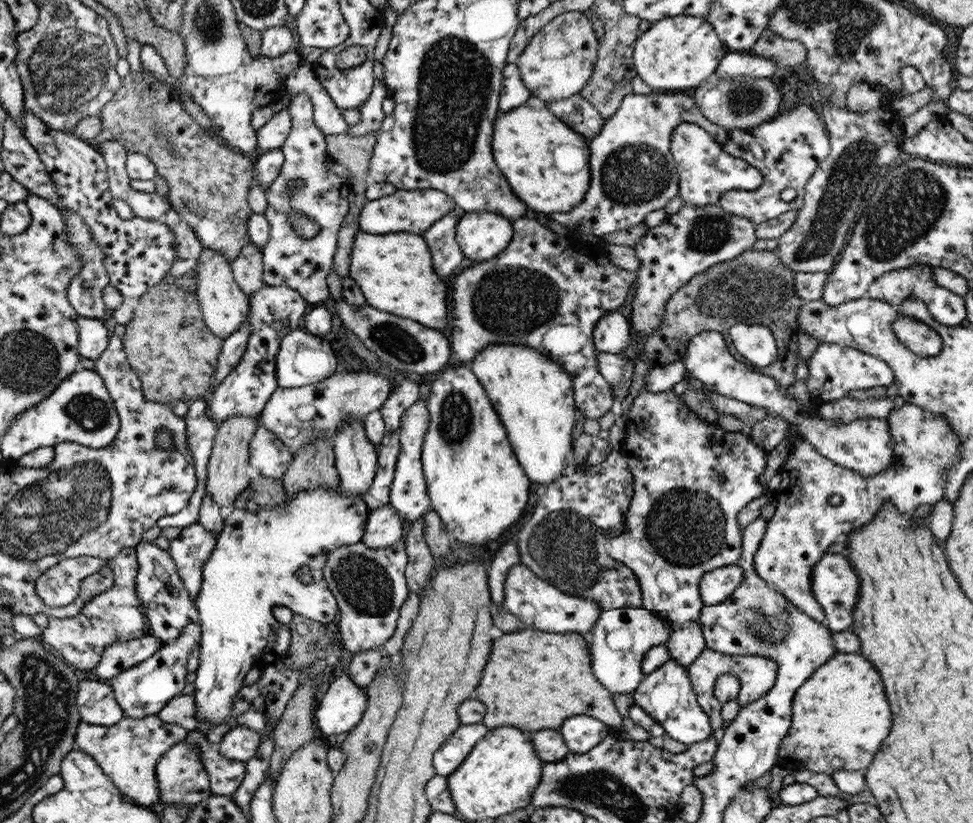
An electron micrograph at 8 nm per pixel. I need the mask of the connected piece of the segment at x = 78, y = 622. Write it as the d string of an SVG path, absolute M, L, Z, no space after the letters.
M136 546L124 549L117 557L108 559L105 567L113 577L112 588L94 597L76 616L70 618L49 617L48 627L43 630L41 638L55 652L62 654L66 662L76 669L92 670L106 649L120 641L129 641L146 636L150 623L145 607L137 594L137 574L140 564L137 562Z

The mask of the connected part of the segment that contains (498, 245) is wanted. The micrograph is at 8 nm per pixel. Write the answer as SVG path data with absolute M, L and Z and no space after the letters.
M481 211L460 216L456 242L464 256L475 262L487 261L501 253L513 237L513 223L498 214Z

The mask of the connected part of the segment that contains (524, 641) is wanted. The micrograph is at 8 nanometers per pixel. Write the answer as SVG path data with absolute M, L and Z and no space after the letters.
M530 629L504 634L492 644L492 654L476 692L476 698L486 704L484 724L489 729L518 726L532 732L542 728L559 730L566 718L576 715L597 718L616 733L623 729L613 694L594 676L590 646L580 633L546 634Z

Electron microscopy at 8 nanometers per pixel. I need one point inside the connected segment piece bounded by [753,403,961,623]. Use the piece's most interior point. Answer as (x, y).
(804, 526)

